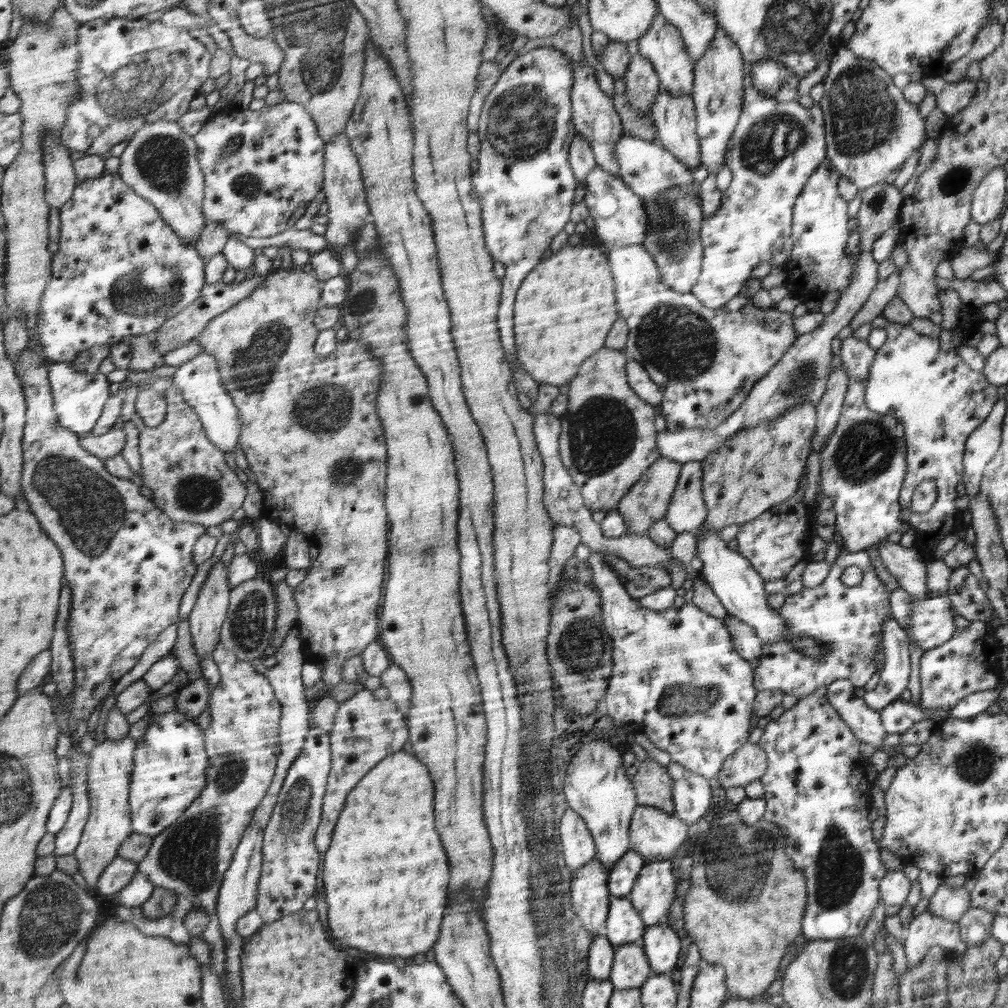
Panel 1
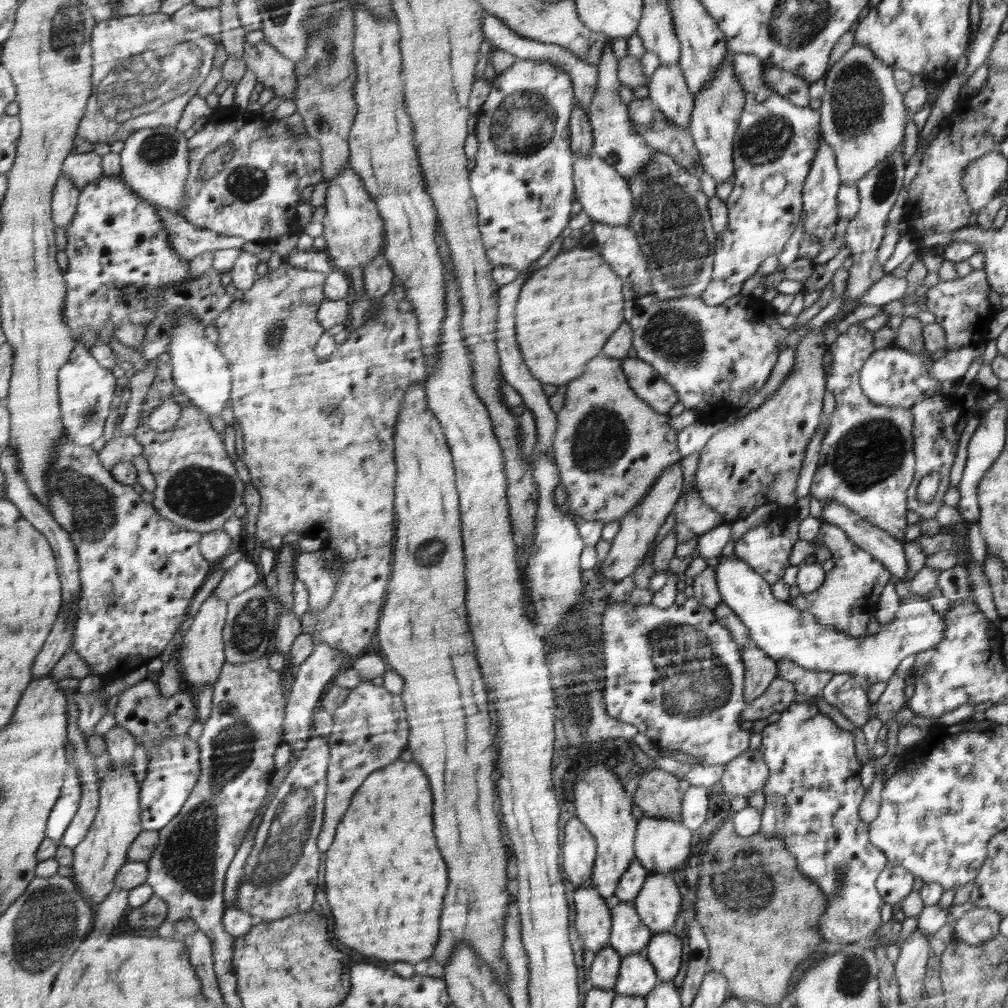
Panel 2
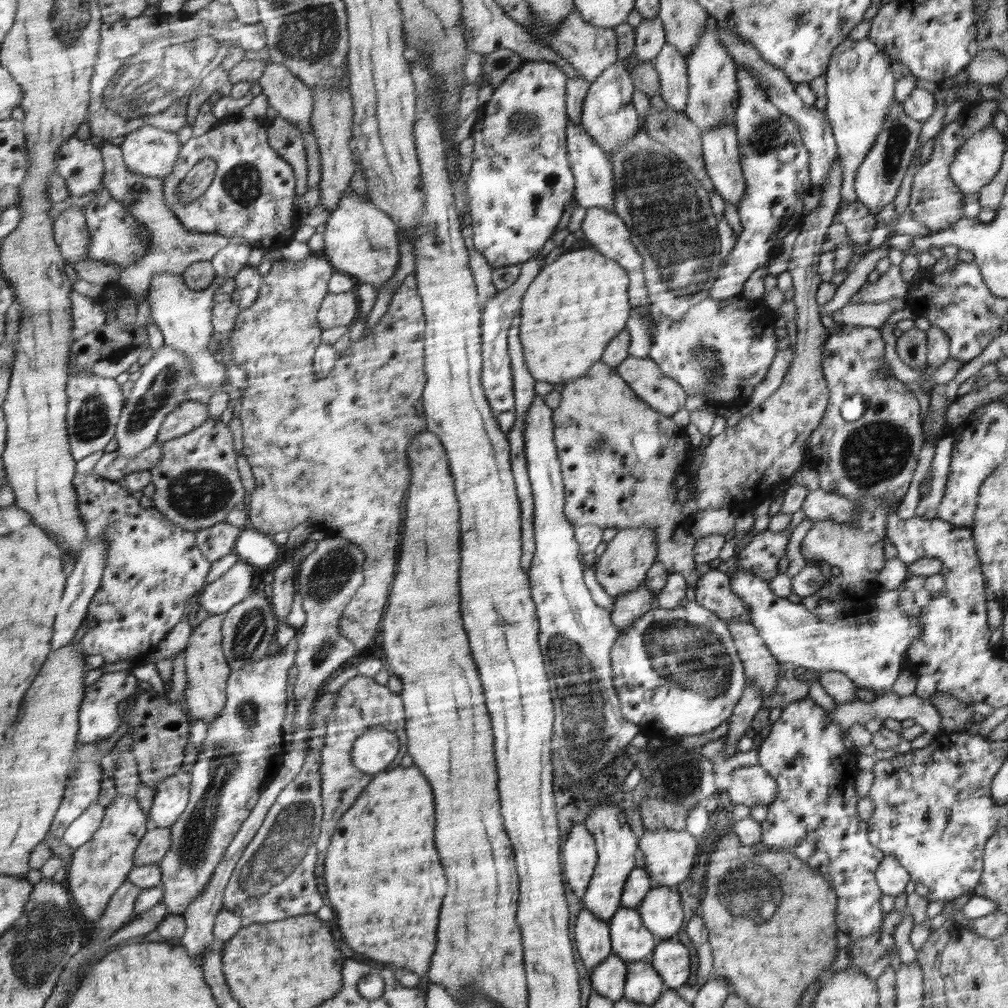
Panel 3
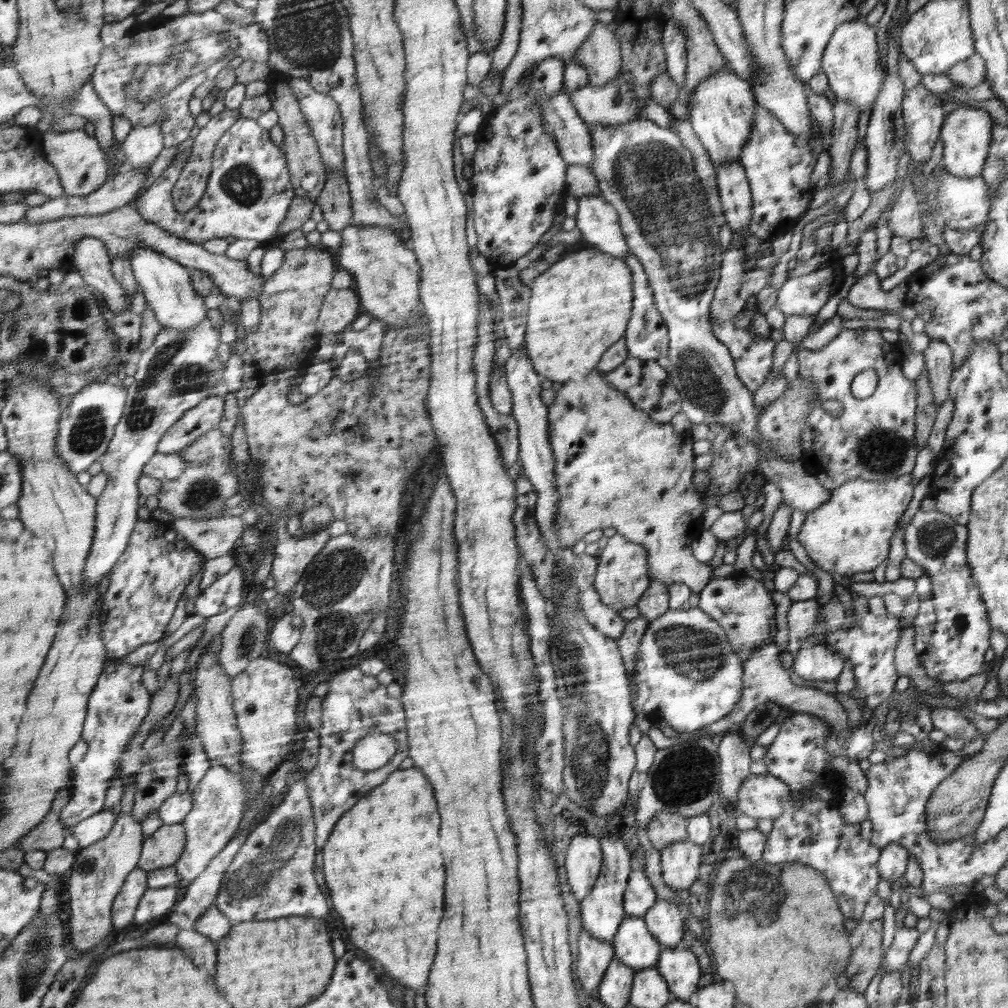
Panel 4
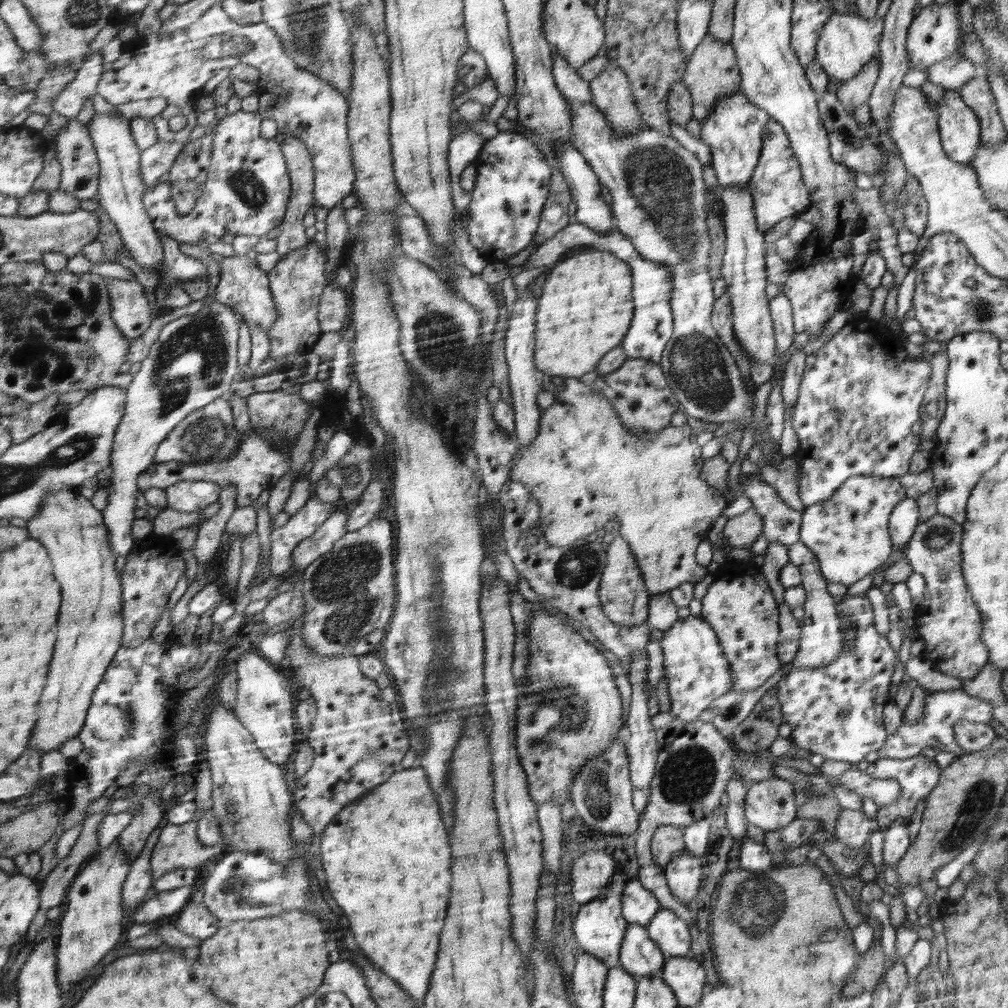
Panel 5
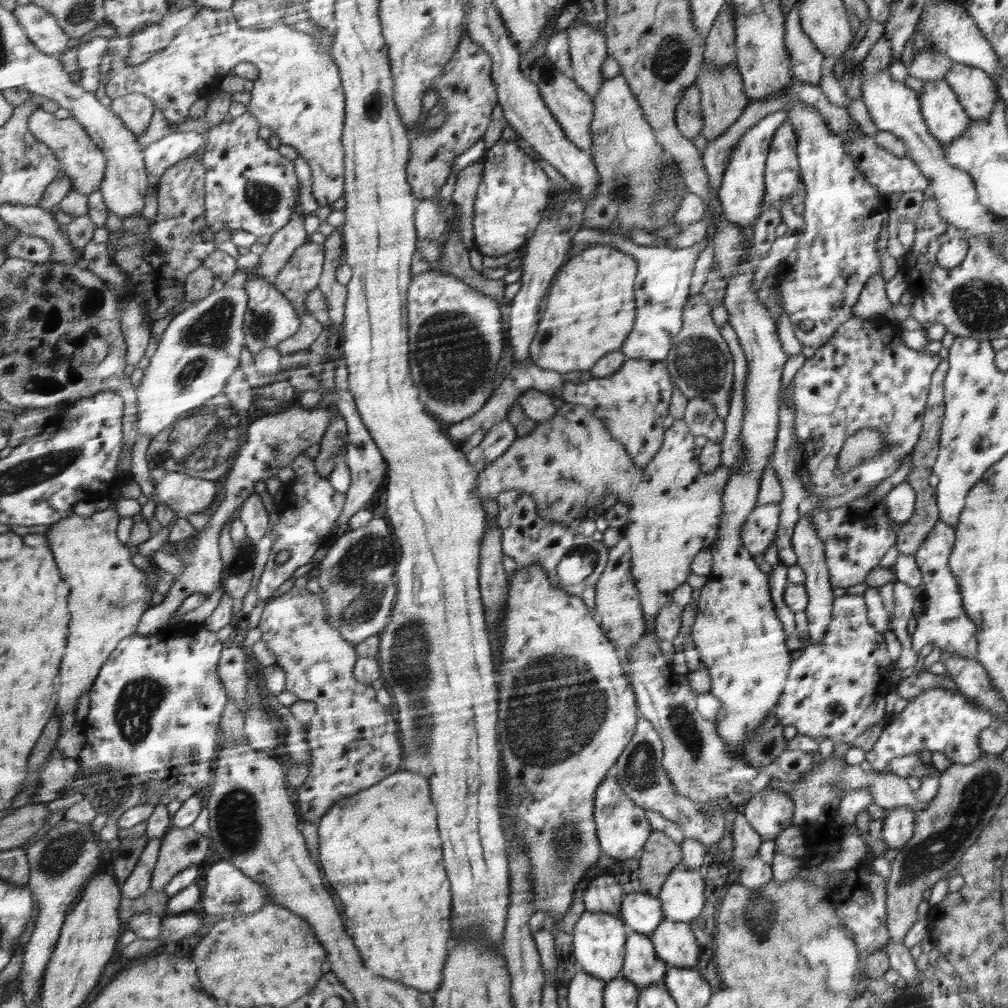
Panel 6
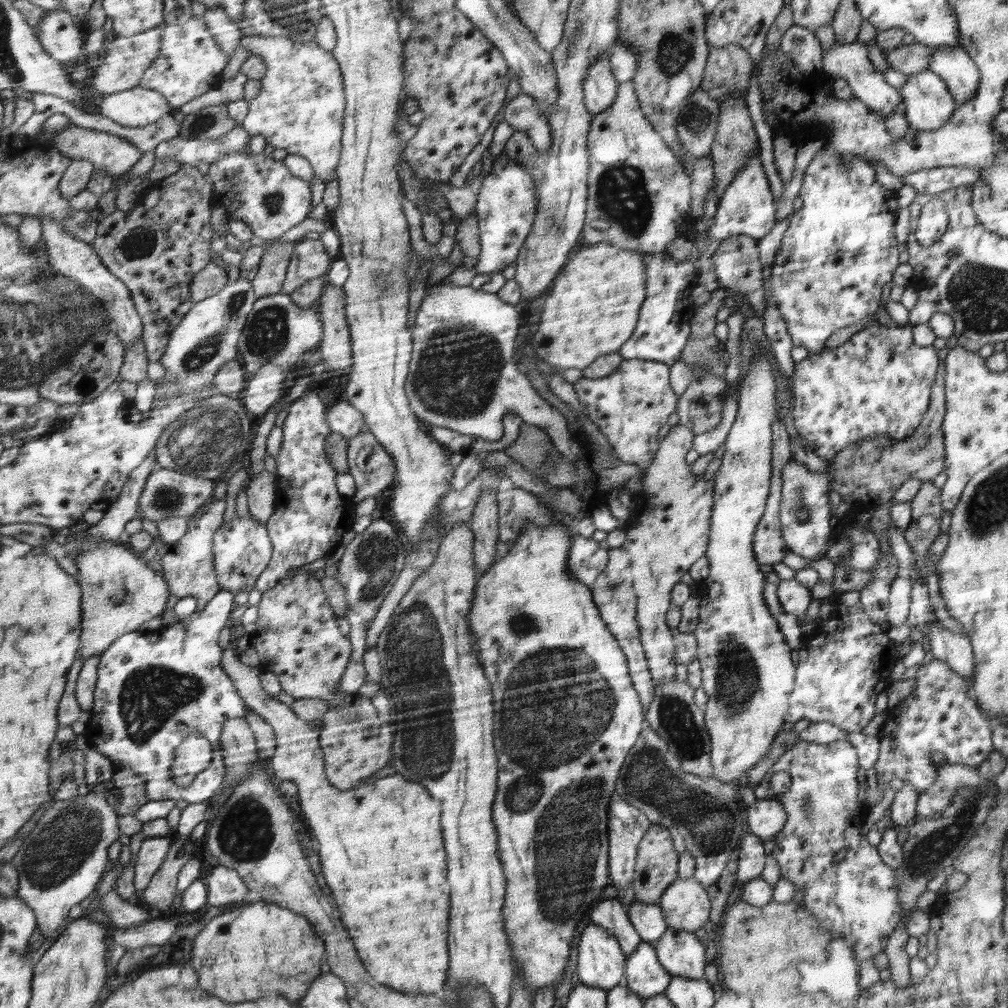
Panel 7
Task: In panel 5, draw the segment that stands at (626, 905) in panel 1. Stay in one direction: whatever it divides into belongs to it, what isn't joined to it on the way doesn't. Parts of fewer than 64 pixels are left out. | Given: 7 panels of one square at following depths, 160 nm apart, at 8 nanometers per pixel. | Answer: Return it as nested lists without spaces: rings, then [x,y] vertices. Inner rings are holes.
[[[640,923],[627,927],[623,951],[619,952],[619,964],[632,975],[657,976],[666,963],[663,951],[652,942],[647,928]]]

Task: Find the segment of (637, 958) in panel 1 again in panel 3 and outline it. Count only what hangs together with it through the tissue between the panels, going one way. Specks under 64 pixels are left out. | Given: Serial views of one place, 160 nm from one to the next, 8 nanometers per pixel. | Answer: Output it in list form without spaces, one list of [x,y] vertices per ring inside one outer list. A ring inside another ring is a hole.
[[[650,959],[627,962],[624,999],[652,1006],[663,993],[663,986],[661,974],[651,965]]]

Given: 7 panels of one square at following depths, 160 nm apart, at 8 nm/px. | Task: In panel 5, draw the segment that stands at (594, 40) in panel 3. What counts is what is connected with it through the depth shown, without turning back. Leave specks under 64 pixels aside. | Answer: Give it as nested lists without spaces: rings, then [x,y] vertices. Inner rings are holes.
[[[608,62],[602,72],[589,82],[591,90],[591,102],[599,108],[599,111],[607,118],[613,131],[622,131],[627,135],[636,134],[643,124],[643,115],[635,104],[634,89],[627,73],[616,63]]]

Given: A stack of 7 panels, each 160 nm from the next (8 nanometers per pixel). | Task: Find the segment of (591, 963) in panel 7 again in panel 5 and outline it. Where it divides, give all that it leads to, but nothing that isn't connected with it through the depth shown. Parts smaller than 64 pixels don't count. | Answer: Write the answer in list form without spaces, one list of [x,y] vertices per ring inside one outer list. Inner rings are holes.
[[[616,867],[616,876],[612,876],[612,884],[608,886],[608,892],[600,896],[600,900],[592,900],[591,903],[582,905],[574,919],[574,938],[580,952],[592,953],[598,957],[608,968],[620,966],[619,952],[624,934],[627,934],[628,920],[623,917],[623,888],[622,872]]]

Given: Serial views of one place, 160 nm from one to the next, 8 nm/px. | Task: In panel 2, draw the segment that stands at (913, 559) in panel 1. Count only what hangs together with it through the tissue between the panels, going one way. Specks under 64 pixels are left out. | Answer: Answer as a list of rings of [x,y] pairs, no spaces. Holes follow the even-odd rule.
[[[822,500],[822,522],[836,524],[857,547],[881,560],[893,577],[905,581],[908,560],[902,542],[895,540],[890,533],[868,523],[857,514],[850,512],[838,501],[826,505]]]

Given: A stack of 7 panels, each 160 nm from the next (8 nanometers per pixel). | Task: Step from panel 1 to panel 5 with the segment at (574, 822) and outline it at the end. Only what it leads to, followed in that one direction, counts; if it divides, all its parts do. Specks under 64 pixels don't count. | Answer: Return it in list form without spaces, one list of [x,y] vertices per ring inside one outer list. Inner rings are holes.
[[[586,851],[572,865],[572,898],[581,906],[602,896],[616,872],[615,860],[604,851]]]

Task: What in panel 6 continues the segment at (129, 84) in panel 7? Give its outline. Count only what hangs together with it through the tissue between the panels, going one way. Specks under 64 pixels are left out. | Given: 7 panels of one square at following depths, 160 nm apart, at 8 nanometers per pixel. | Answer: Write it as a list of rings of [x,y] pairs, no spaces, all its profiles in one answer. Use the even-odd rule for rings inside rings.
[[[197,4],[170,13],[158,24],[148,26],[148,28],[134,35],[130,42],[132,48],[126,62],[129,65],[139,67],[142,63],[148,62],[152,56],[156,56],[158,52],[169,48],[177,34],[195,20],[196,15],[201,12],[203,7],[203,5]]]

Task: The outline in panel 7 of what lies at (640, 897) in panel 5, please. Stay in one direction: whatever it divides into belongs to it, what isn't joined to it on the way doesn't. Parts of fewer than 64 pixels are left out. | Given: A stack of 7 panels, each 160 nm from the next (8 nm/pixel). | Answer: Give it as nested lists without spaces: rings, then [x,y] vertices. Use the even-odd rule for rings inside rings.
[[[634,901],[628,914],[630,914],[631,923],[638,930],[643,942],[654,946],[654,942],[660,940],[660,936],[668,930],[659,905]]]

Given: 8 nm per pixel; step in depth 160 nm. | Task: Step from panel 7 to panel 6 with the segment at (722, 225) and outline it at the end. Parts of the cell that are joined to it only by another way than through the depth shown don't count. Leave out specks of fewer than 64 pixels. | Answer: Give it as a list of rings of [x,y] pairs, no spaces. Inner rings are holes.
[[[787,112],[766,114],[757,124],[749,128],[736,143],[734,150],[722,175],[718,198],[723,208],[724,218],[733,222],[738,228],[753,227],[760,216],[765,188],[765,162],[776,130],[787,122]],[[581,228],[571,240],[573,256],[580,254],[591,245],[608,245],[618,248],[636,260],[640,260],[640,276],[636,276],[636,308],[640,308],[640,316],[636,316],[636,332],[628,336],[628,344],[620,348],[628,359],[648,359],[663,361],[673,347],[674,339],[682,328],[683,306],[690,298],[690,278],[699,254],[706,248],[705,238],[688,248],[654,247],[635,244],[624,235],[613,235],[602,229]]]

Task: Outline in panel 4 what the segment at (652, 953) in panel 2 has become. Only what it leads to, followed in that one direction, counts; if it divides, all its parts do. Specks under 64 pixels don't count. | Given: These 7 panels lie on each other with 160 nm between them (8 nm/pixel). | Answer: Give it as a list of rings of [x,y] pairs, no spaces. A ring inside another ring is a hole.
[[[663,949],[654,968],[666,980],[673,998],[688,1001],[690,995],[698,990],[700,966],[690,950]]]

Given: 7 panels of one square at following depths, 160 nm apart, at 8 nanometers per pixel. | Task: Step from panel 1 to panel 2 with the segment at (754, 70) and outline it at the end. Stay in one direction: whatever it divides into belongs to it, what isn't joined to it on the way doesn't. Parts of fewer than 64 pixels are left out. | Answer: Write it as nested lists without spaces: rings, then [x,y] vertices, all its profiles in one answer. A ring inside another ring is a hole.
[[[770,65],[764,66],[763,82],[780,96],[787,97],[792,104],[801,107],[808,106],[811,96],[809,95],[809,82],[794,73]]]

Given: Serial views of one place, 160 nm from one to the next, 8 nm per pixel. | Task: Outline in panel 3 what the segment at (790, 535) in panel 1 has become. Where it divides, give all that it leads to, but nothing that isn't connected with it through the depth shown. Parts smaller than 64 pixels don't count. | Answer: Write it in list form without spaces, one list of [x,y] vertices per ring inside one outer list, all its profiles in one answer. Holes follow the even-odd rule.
[[[788,528],[780,532],[766,529],[756,534],[737,554],[736,565],[765,581],[771,581],[778,574],[778,562],[786,558],[792,532],[793,530]]]

